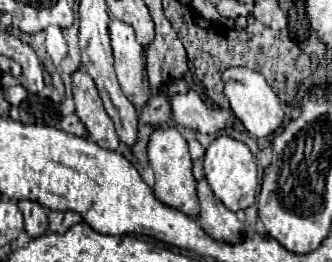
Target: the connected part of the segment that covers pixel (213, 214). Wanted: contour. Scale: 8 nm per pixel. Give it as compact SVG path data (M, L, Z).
M204 178L196 182L196 192L200 200L200 214L196 220L202 226L202 230L210 234L214 240L240 242L244 222L240 222L234 212L230 212L218 198L214 198Z

